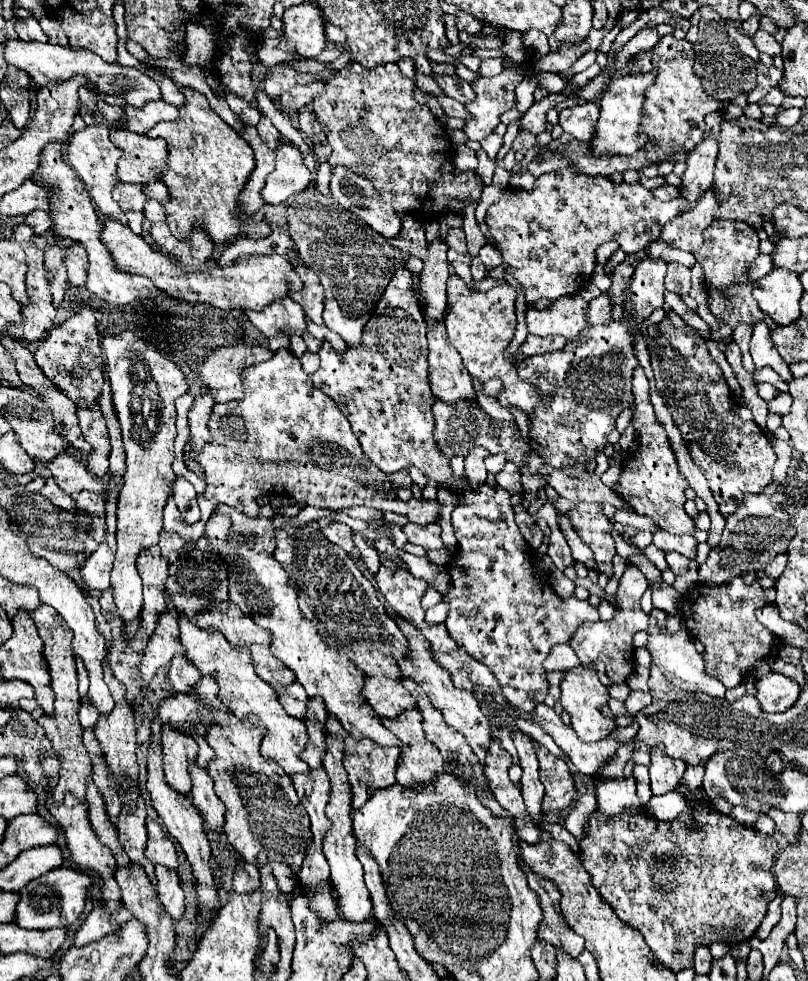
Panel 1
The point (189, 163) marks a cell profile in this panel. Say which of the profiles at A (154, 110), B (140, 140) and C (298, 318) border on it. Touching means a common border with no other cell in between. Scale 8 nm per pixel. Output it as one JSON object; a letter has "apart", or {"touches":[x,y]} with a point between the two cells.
{"A":{"touches":[165,120]},"B":{"touches":[166,148]},"C":"apart"}

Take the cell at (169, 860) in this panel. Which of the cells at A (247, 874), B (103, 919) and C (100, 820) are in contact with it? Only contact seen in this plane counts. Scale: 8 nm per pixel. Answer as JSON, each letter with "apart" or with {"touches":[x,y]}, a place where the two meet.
{"A":"apart","B":"apart","C":"apart"}

